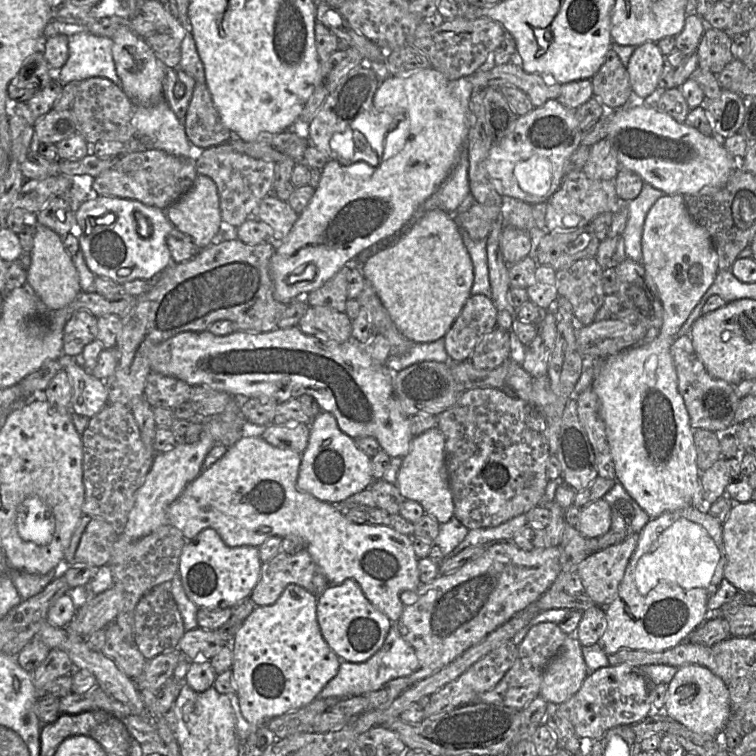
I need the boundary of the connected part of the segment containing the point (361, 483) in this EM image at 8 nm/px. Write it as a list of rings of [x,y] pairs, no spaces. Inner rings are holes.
[[[321,411],[310,425],[309,441],[301,455],[298,488],[320,501],[339,504],[369,488],[373,481],[371,458],[356,446],[353,438],[339,428],[333,414]]]

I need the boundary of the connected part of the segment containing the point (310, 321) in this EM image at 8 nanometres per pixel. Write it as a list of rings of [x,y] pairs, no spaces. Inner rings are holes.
[[[309,306],[297,326],[307,335],[325,332],[330,340],[343,343],[353,340],[351,321],[345,312],[338,312],[329,307]]]

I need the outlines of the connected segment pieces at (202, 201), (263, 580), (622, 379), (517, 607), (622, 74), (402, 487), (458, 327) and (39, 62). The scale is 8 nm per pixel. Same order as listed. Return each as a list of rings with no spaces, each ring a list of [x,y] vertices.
[[[198,174],[191,188],[165,211],[172,225],[190,236],[199,250],[218,239],[222,223],[219,196],[208,176]]]
[[[305,548],[296,554],[279,552],[269,561],[262,563],[259,581],[253,589],[250,599],[256,606],[274,604],[289,584],[297,584],[316,597],[319,597],[330,585],[324,571]]]
[[[663,194],[654,203],[645,219],[641,246],[642,265],[645,269],[648,283],[650,284],[652,291],[657,292],[658,298],[663,306],[662,325],[658,329],[657,335],[652,339],[645,340],[638,345],[625,349],[603,360],[595,361],[595,363],[599,366],[597,374],[591,384],[591,388],[597,394],[600,401],[600,415],[605,423],[606,436],[614,461],[616,480],[622,484],[628,494],[649,515],[649,517],[653,519],[664,512],[675,511],[682,508],[703,508],[703,489],[700,482],[700,474],[701,472],[709,469],[722,456],[719,441],[720,434],[706,429],[693,430],[690,425],[690,417],[685,406],[684,399],[678,390],[678,377],[670,350],[671,345],[678,337],[679,330],[688,319],[694,307],[699,303],[703,295],[712,285],[719,270],[717,252],[711,241],[709,233],[690,216],[684,203],[683,195],[680,194]]]
[[[512,541],[491,543],[482,555],[449,574],[441,574],[416,591],[417,600],[405,606],[397,622],[401,636],[415,650],[418,667],[409,677],[415,684],[444,668],[486,636],[508,622],[515,614],[534,603],[552,585],[561,569],[559,547],[544,547],[533,551],[518,548]]]
[[[610,48],[596,74],[590,79],[594,96],[606,108],[620,108],[632,94],[629,75],[617,53]]]
[[[432,428],[414,436],[410,452],[402,459],[396,486],[405,500],[418,502],[425,513],[439,524],[444,524],[454,517],[454,502],[445,461],[445,438],[439,428]]]
[[[471,294],[444,336],[450,361],[470,360],[477,342],[496,327],[496,308],[492,299],[483,294]]]
[[[34,52],[23,63],[8,85],[10,103],[26,102],[52,80],[59,70],[51,70],[42,52]]]

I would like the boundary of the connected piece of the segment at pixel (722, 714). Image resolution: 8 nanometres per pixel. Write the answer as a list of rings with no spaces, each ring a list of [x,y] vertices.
[[[683,665],[668,684],[663,712],[699,735],[722,737],[723,730],[732,716],[728,685],[704,666]]]

